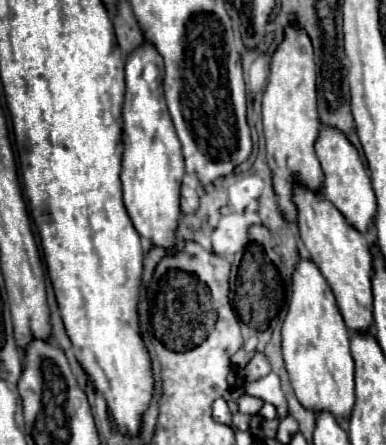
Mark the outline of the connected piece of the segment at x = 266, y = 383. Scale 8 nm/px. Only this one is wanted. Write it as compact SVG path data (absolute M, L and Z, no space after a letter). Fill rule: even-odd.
M273 372L257 382L251 382L247 384L247 394L251 396L257 396L257 398L263 398L265 402L273 404L277 408L277 416L283 420L287 414L289 414L289 408L287 408L287 400L283 396L283 390L281 390L281 382L279 382L279 376L275 376Z

